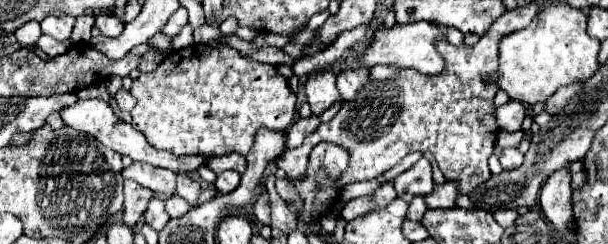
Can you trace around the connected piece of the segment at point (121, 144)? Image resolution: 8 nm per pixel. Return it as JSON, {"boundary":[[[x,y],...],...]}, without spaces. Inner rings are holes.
{"boundary":[[[79,99],[75,105],[71,107],[65,107],[61,109],[61,119],[65,121],[65,125],[77,129],[77,131],[83,131],[87,135],[93,135],[97,141],[101,141],[105,147],[121,153],[121,155],[127,155],[131,157],[133,161],[141,161],[141,163],[151,163],[155,167],[165,167],[165,169],[171,169],[175,173],[193,173],[197,171],[199,167],[205,167],[209,163],[209,157],[205,155],[171,155],[169,151],[159,151],[155,147],[151,147],[145,139],[145,135],[141,135],[137,129],[133,129],[133,125],[121,121],[109,107],[107,101],[101,101],[101,99]]]}

